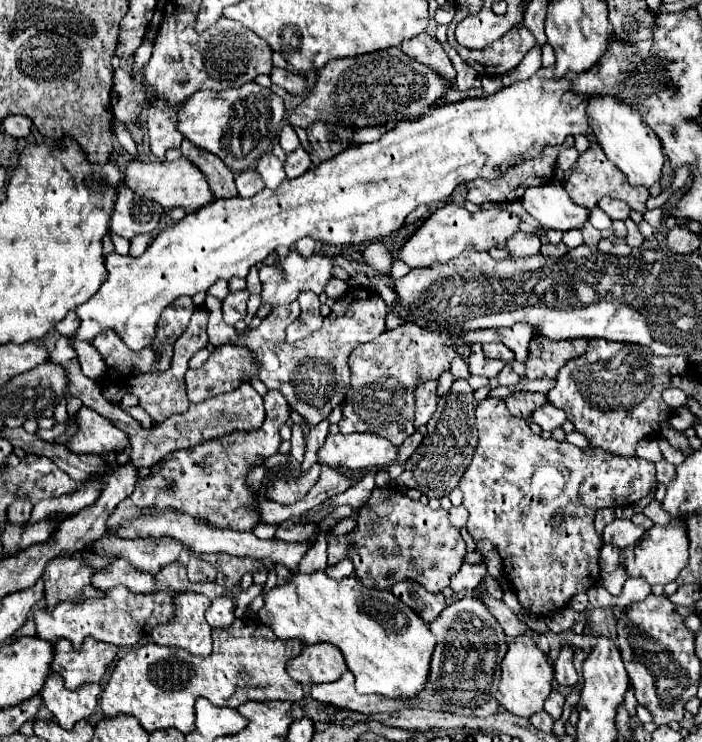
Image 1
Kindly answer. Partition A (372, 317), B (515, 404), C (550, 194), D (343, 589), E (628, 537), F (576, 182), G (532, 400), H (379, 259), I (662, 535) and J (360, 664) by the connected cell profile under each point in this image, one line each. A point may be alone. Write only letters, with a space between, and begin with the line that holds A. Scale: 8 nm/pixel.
A
B G
C
D J
E
F
H
I

